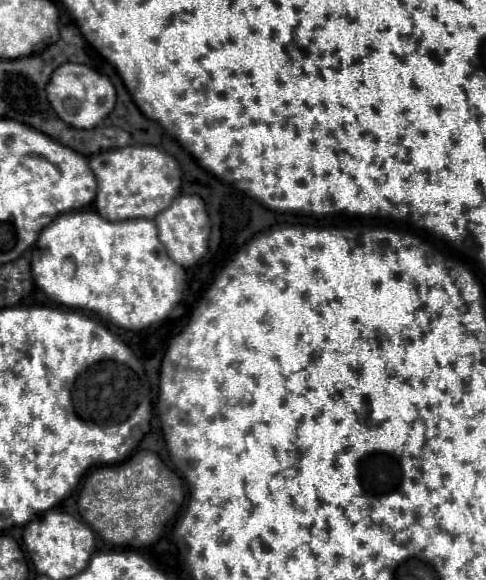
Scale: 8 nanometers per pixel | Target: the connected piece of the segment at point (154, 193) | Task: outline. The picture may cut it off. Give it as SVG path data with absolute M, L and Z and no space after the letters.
M133 145L123 147L123 149L113 149L113 151L103 151L97 153L89 159L91 169L97 179L97 197L95 197L95 209L103 219L109 221L123 221L123 219L135 219L135 217L145 217L153 219L159 211L167 209L171 201L179 195L181 189L181 169L175 157L165 153L163 149L157 149L153 145Z

